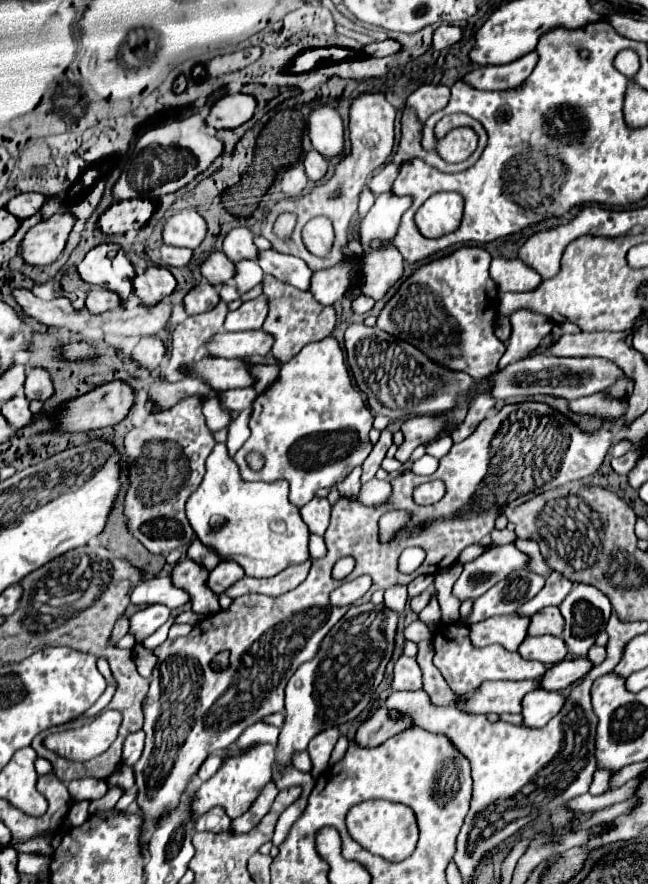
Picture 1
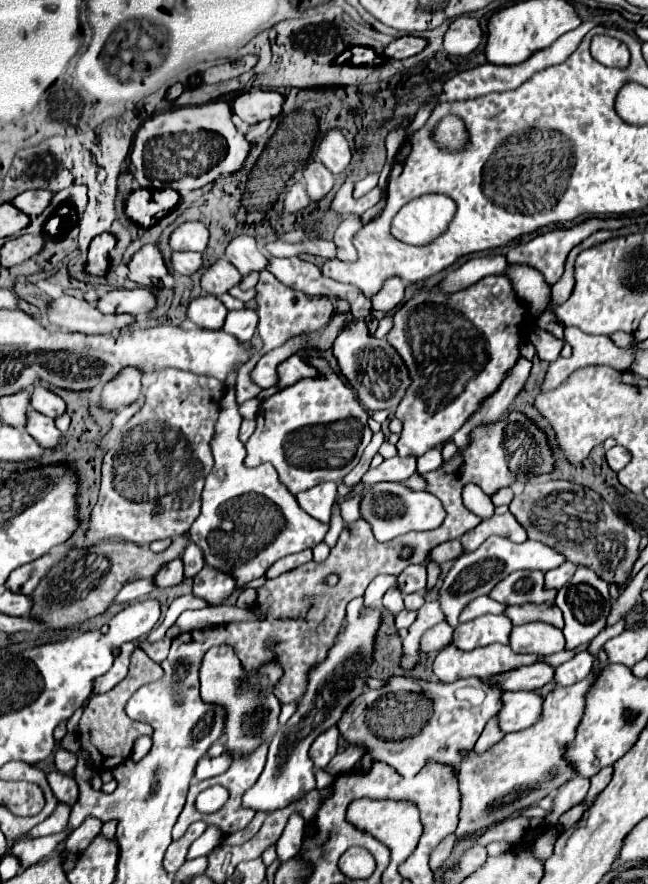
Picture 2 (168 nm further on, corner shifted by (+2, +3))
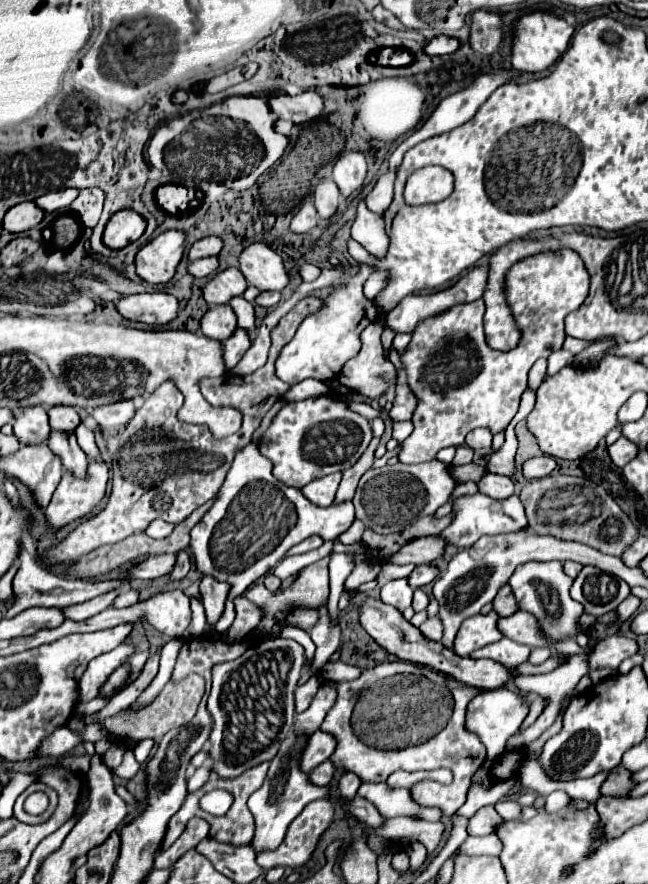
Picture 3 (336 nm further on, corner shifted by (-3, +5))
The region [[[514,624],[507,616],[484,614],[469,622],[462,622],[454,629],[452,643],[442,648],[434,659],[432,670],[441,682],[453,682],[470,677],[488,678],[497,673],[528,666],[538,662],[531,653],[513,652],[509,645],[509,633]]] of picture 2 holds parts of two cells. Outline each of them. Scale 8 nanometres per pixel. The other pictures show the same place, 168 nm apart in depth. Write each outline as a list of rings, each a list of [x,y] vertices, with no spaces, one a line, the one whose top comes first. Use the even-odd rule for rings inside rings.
[[[484,614],[454,629],[452,644],[459,650],[471,651],[488,644],[509,645],[509,633],[514,624],[507,616]]]
[[[452,643],[442,648],[434,659],[432,670],[441,682],[453,682],[457,679],[465,679],[470,677],[482,678],[488,681],[488,678],[497,673],[513,670],[520,666],[528,666],[538,662],[538,657],[531,653],[513,652],[510,645],[488,644],[488,646],[474,648],[471,651],[459,650]]]

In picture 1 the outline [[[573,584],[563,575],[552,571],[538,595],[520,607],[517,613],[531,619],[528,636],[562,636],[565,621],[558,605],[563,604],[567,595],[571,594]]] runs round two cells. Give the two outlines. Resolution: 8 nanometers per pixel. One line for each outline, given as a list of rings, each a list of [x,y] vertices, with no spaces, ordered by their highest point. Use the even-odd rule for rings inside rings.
[[[552,571],[547,576],[543,589],[539,591],[538,595],[535,595],[535,598],[524,603],[517,613],[531,618],[532,615],[546,607],[563,604],[567,595],[571,594],[573,584],[569,579],[564,578],[563,575]]]
[[[558,606],[546,607],[532,615],[528,636],[551,635],[560,637],[564,631],[564,615]]]

